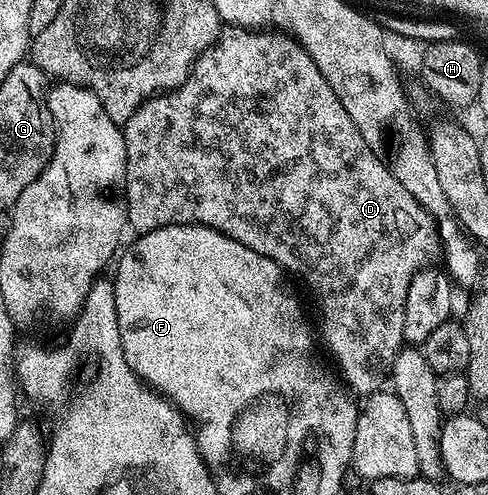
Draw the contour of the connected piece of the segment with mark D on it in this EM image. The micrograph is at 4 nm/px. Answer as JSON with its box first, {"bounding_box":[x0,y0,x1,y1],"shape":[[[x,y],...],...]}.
{"bounding_box":[123,27,441,397],"shape":[[[229,27],[222,30],[218,40],[209,47],[197,59],[193,65],[192,71],[189,72],[188,78],[180,87],[166,91],[154,98],[146,100],[142,103],[141,108],[134,113],[123,125],[125,132],[125,144],[127,145],[127,165],[125,166],[125,218],[130,228],[134,227],[134,232],[144,233],[154,231],[160,227],[167,225],[187,225],[188,223],[197,223],[201,227],[213,227],[219,233],[223,233],[227,237],[231,237],[235,241],[239,241],[239,245],[247,245],[247,249],[255,249],[255,253],[263,253],[263,257],[271,257],[271,261],[275,261],[280,265],[282,271],[290,276],[298,275],[307,286],[313,290],[313,299],[317,302],[317,311],[321,314],[321,335],[319,331],[319,339],[325,342],[325,347],[329,350],[331,358],[337,362],[337,367],[341,370],[340,378],[343,380],[344,386],[348,388],[354,396],[368,397],[374,395],[376,391],[382,390],[386,386],[387,380],[392,373],[392,366],[395,365],[396,355],[399,354],[406,342],[404,337],[404,305],[407,304],[408,286],[411,285],[412,278],[426,265],[432,264],[433,258],[441,255],[441,238],[437,235],[437,225],[433,222],[428,213],[426,213],[419,201],[415,201],[415,197],[411,197],[411,193],[407,193],[407,189],[403,189],[403,185],[399,185],[399,181],[395,181],[395,177],[387,169],[387,165],[378,155],[374,153],[367,145],[367,141],[363,141],[363,137],[359,133],[359,129],[355,125],[355,121],[351,121],[351,117],[347,113],[347,109],[343,109],[343,105],[339,101],[339,97],[335,93],[335,89],[331,89],[331,85],[327,81],[327,77],[323,77],[323,73],[315,65],[315,61],[308,55],[304,48],[294,38],[286,35],[267,35],[267,31],[263,29],[246,29],[243,27]]]}

